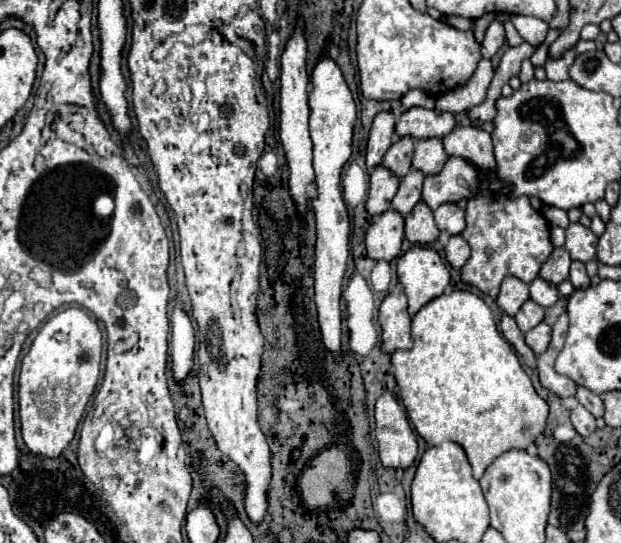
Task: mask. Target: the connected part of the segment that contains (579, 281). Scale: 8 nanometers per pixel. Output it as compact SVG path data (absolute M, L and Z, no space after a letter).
M572 262L570 266L570 282L574 284L574 288L586 288L590 286L590 278L586 276L586 268L584 262Z

